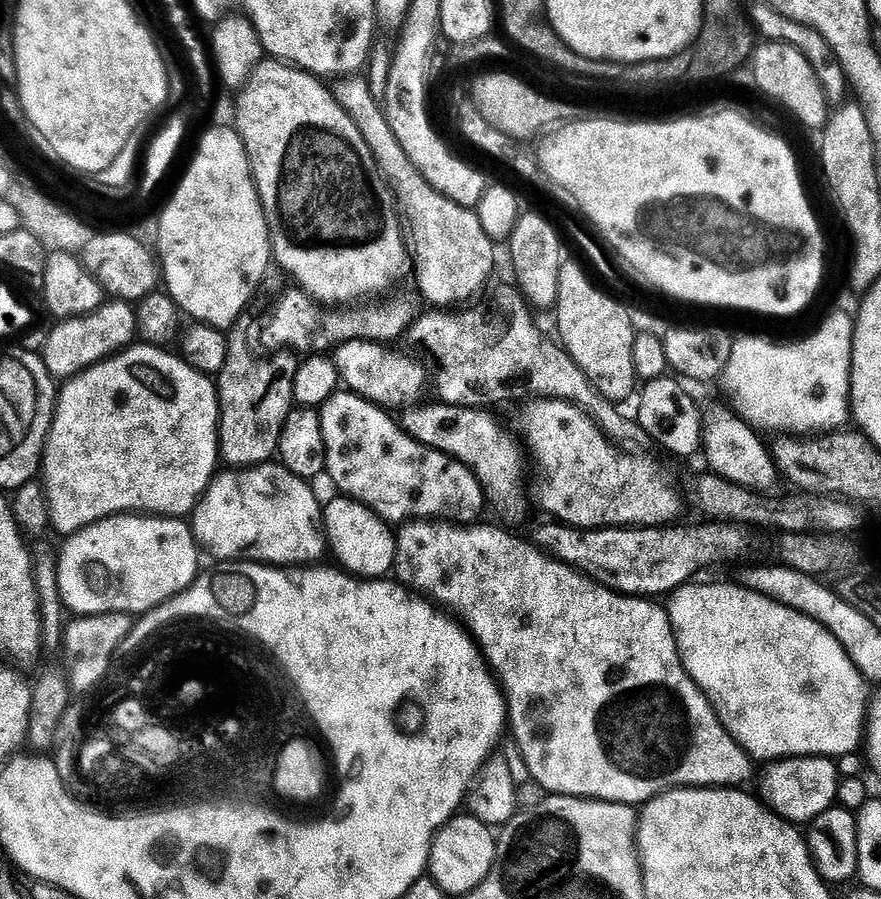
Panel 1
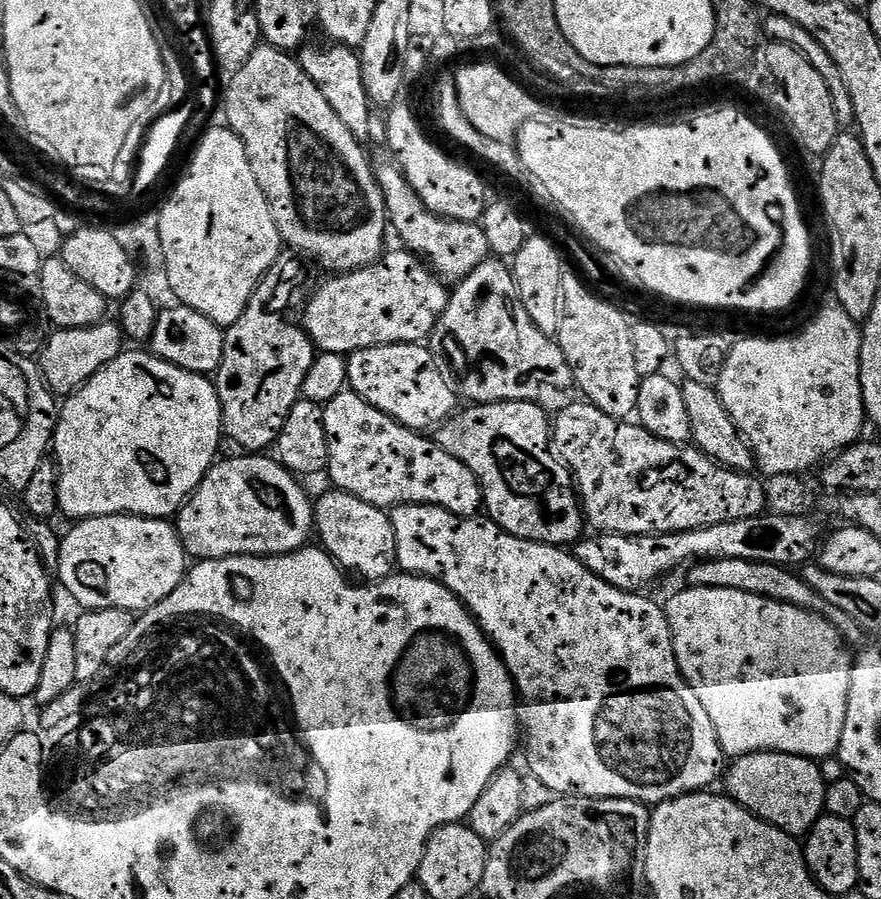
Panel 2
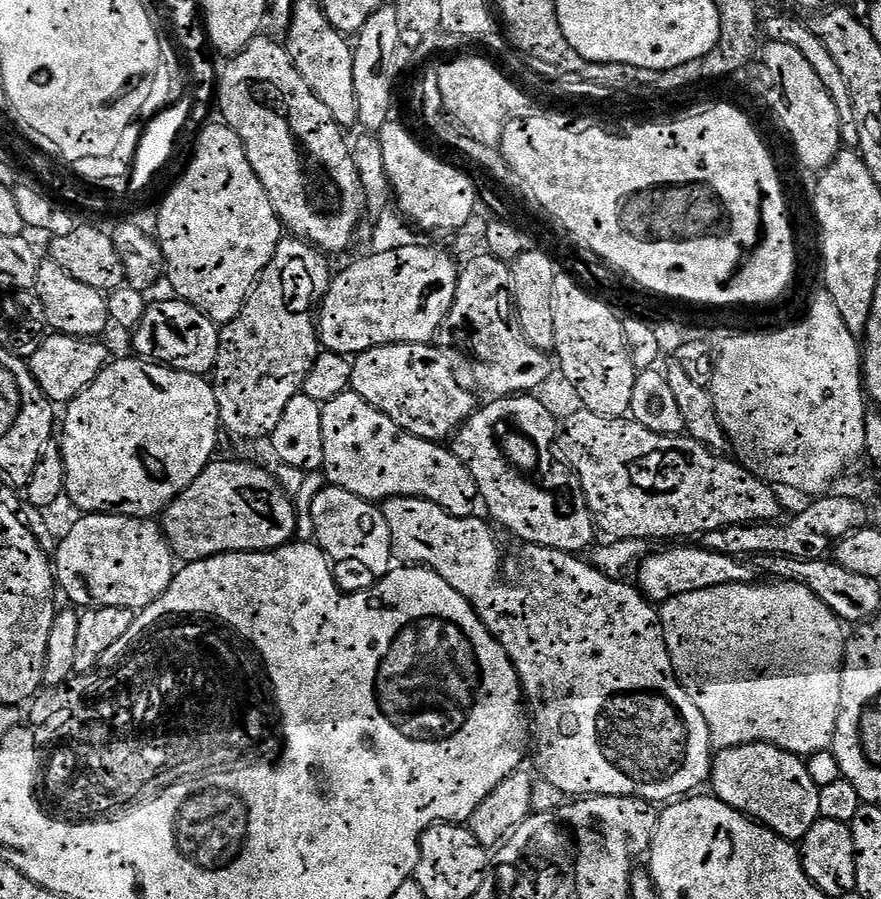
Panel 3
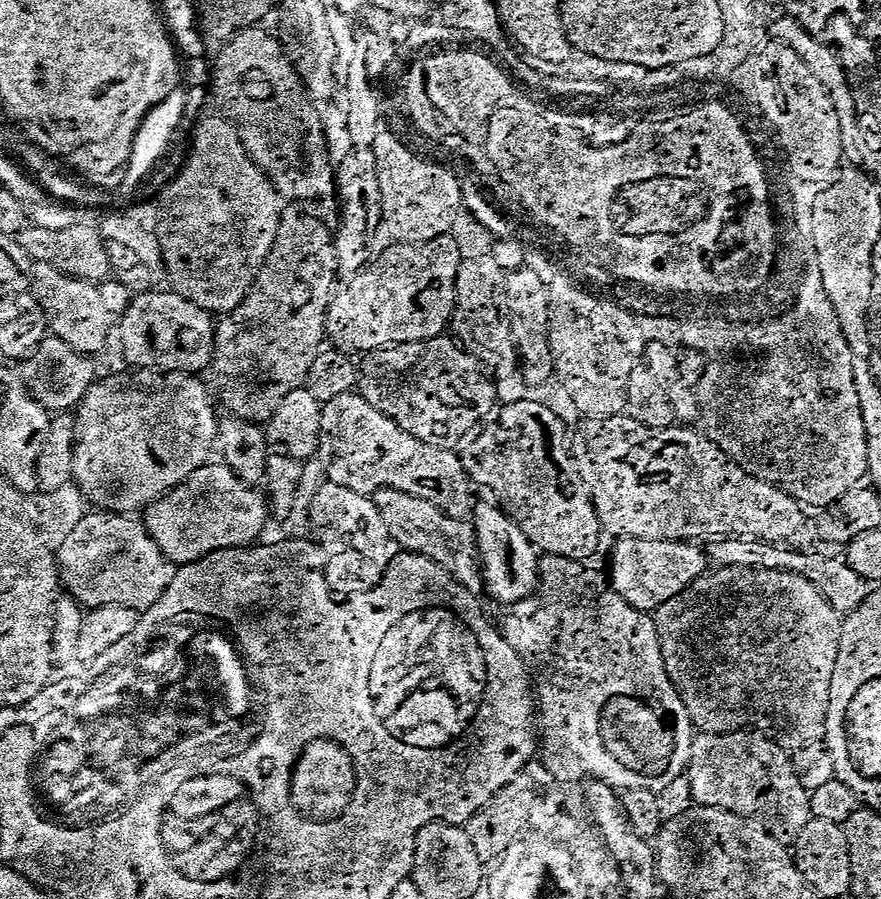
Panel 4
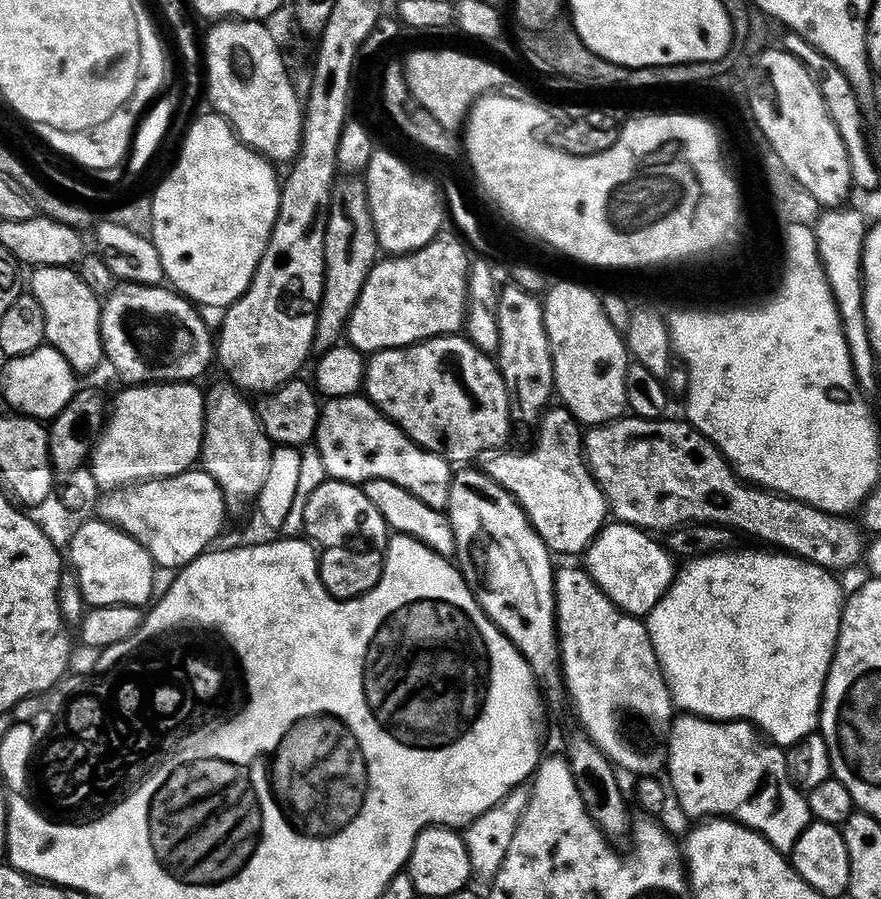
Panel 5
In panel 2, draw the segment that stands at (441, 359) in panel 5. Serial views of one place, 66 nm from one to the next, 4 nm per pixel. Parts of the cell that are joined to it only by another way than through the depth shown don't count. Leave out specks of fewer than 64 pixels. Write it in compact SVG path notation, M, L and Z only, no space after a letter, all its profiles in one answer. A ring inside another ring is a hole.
M420 342L362 348L347 357L347 387L358 393L370 406L374 406L391 420L398 421L403 428L428 430L424 428L431 429L439 425L458 408L457 393L454 388L452 393L452 388L435 359L437 357Z

